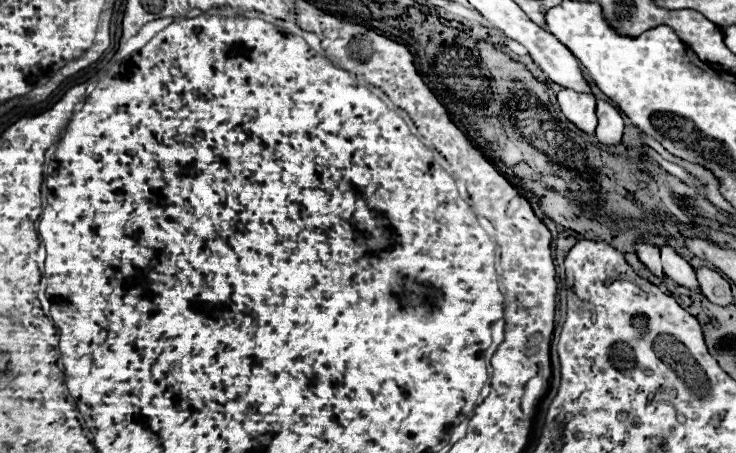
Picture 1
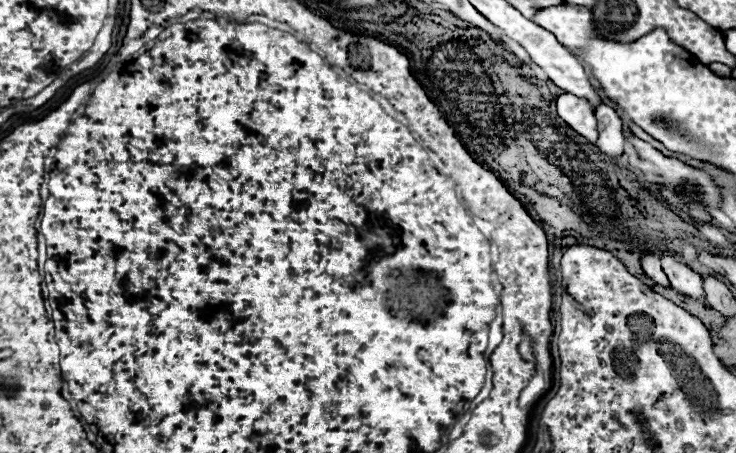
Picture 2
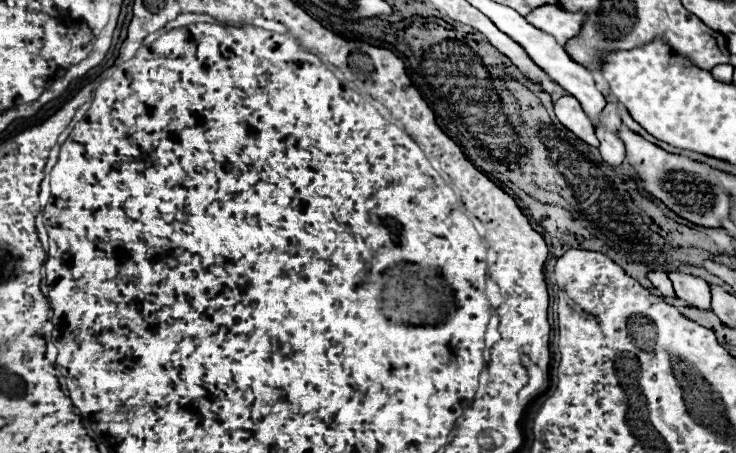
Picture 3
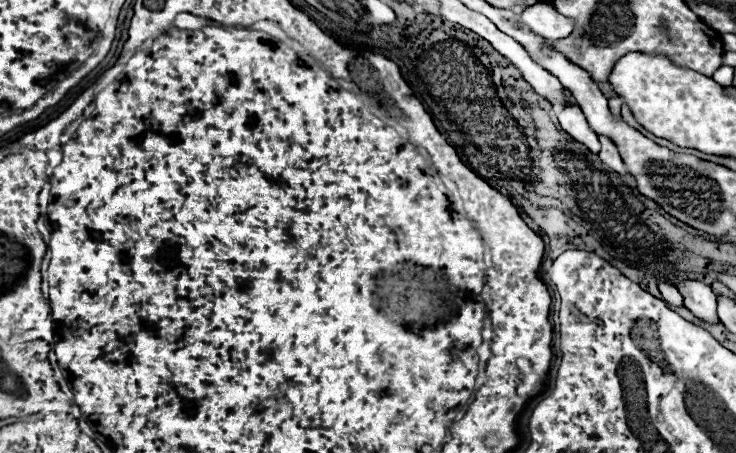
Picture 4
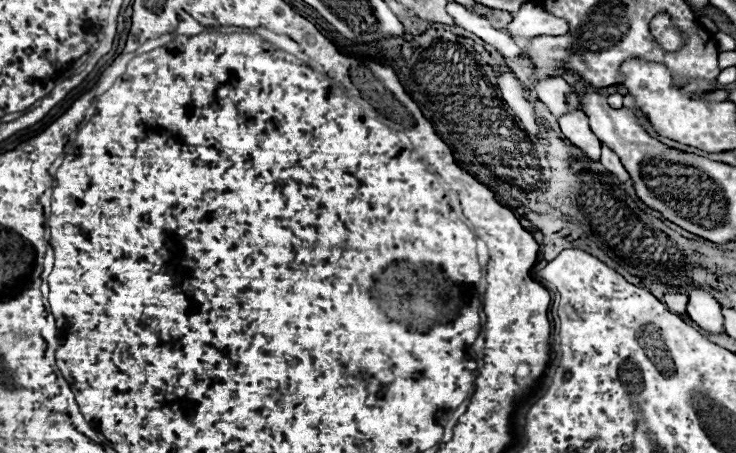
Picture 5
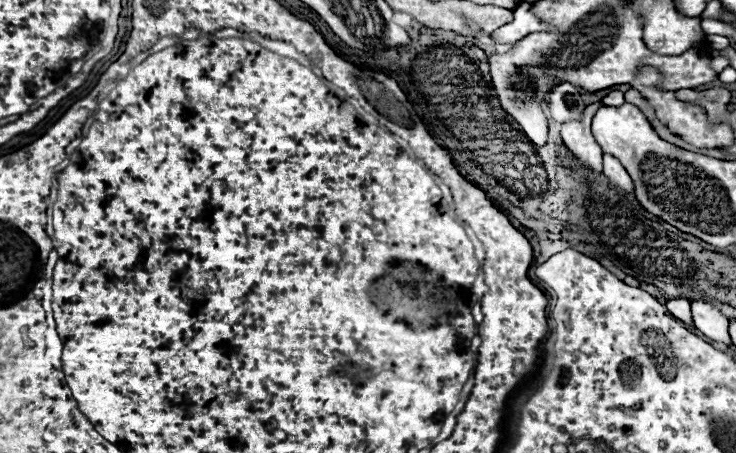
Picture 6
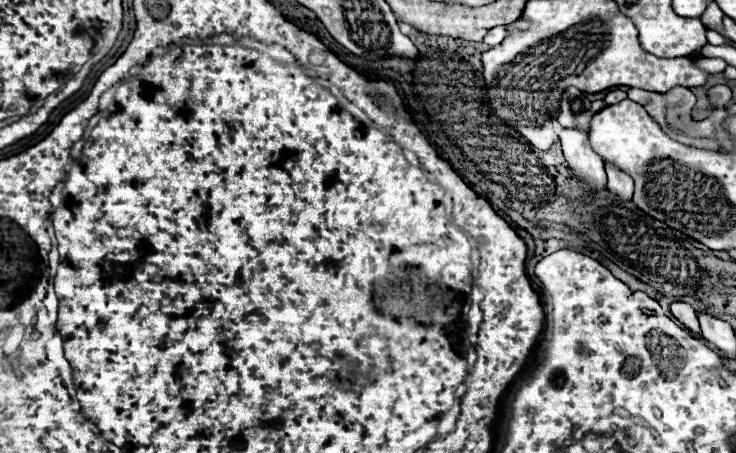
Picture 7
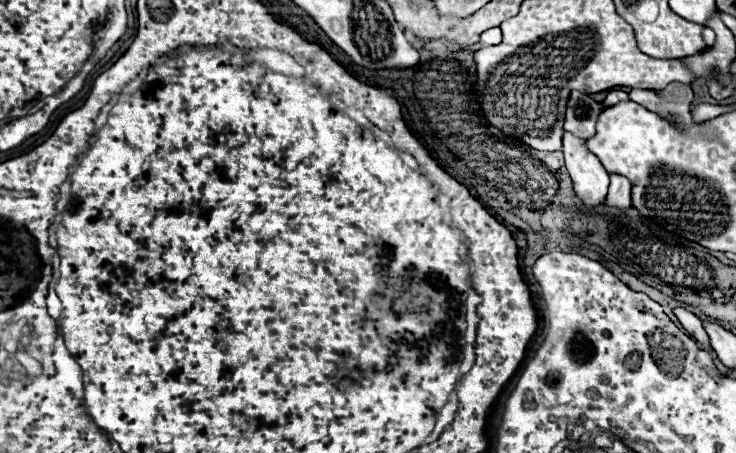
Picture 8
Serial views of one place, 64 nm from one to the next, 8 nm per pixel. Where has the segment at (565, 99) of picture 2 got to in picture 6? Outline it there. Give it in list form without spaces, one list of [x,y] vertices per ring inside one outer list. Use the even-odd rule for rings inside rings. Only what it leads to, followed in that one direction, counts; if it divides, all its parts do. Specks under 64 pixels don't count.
[[[594,104],[588,106],[582,112],[582,118],[578,120],[568,120],[562,124],[560,136],[564,140],[564,144],[570,148],[570,152],[584,164],[588,164],[588,168],[592,168],[594,172],[600,172],[600,164],[602,164],[602,148],[598,146],[598,142],[594,140],[592,132],[590,132],[590,120],[594,114]]]

